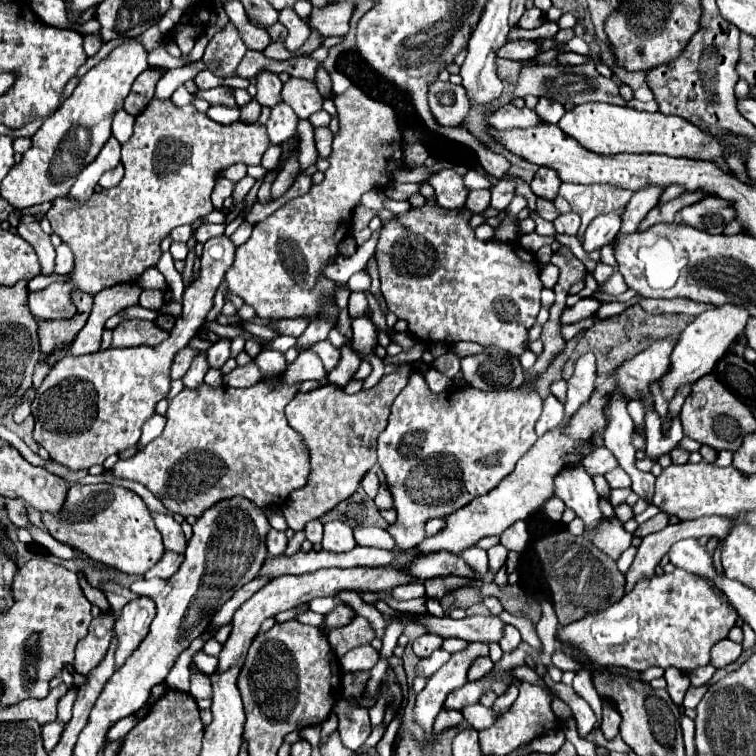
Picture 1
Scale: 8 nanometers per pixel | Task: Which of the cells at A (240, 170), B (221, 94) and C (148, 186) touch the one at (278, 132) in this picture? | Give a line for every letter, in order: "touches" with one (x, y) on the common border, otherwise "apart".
A: apart
B: apart
C: touches (267, 135)

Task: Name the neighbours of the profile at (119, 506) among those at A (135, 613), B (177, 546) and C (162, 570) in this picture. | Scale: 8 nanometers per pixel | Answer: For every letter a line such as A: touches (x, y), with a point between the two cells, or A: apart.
A: apart
B: touches (158, 530)
C: touches (157, 563)

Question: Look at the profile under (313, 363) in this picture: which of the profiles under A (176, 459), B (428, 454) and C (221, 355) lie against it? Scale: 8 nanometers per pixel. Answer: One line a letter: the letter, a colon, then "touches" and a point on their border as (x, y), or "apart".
A: touches (290, 381)
B: apart
C: apart

